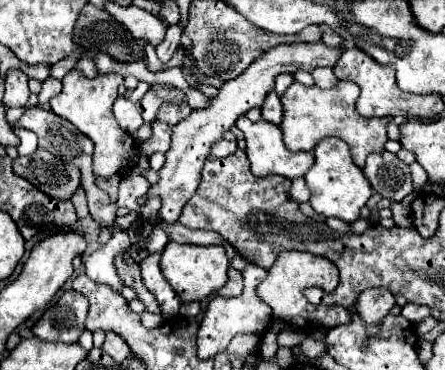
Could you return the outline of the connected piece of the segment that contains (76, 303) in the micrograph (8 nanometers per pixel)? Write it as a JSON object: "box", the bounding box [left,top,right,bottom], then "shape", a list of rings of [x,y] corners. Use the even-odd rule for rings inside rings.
{"box":[32,290,88,344],"shape":[[[68,290],[52,308],[44,312],[44,316],[32,328],[32,332],[40,340],[74,344],[86,328],[86,314],[88,300],[80,296],[76,290]]]}

